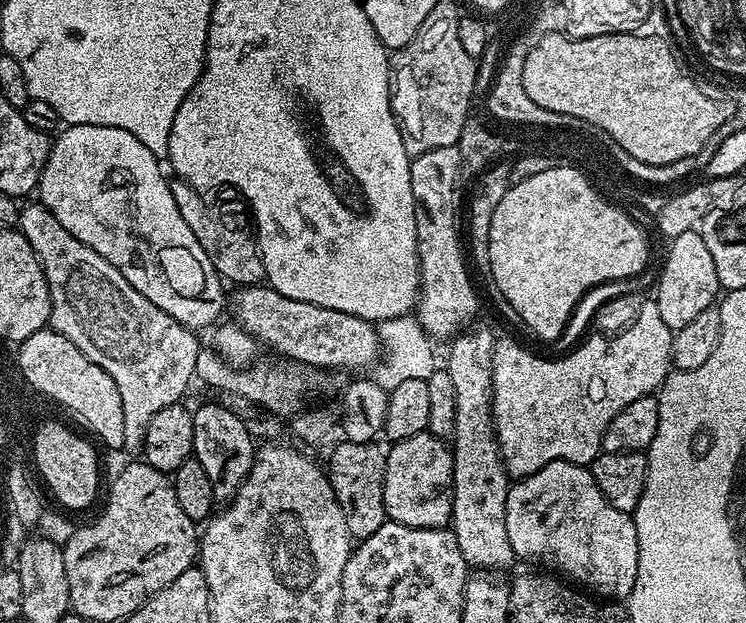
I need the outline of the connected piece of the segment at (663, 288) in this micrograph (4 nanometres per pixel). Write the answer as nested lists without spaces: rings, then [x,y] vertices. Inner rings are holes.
[[[693,230],[671,237],[669,244],[672,245],[668,248],[664,269],[659,269],[658,279],[654,284],[654,299],[658,314],[662,314],[662,322],[666,322],[668,328],[675,330],[698,318],[702,310],[713,307],[722,289],[718,282],[718,270],[714,270],[714,258],[706,242],[702,242],[699,231]]]

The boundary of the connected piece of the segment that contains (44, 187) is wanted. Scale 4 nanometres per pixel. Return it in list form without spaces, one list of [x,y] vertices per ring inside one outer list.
[[[69,124],[63,130],[60,137],[52,140],[52,149],[40,175],[39,203],[44,204],[46,210],[78,238],[78,242],[106,258],[138,294],[150,298],[150,302],[154,302],[158,310],[170,314],[174,322],[193,330],[211,329],[226,312],[226,284],[214,270],[210,258],[206,258],[206,250],[202,250],[198,238],[194,238],[194,230],[190,230],[182,219],[171,194],[169,177],[164,177],[160,169],[161,161],[150,154],[134,134],[118,130],[118,126]]]

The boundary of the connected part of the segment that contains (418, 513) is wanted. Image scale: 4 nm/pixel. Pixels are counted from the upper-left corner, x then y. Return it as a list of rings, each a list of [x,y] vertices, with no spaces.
[[[425,430],[409,440],[398,440],[386,452],[384,462],[384,515],[393,524],[415,528],[442,528],[449,523],[452,507],[452,450],[441,437]]]

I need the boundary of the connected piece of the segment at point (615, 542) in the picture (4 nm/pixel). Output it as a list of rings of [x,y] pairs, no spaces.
[[[559,460],[542,466],[542,470],[534,474],[517,479],[509,487],[506,498],[506,534],[510,534],[512,554],[517,561],[529,560],[532,563],[529,565],[551,570],[597,597],[624,602],[630,590],[634,590],[634,578],[638,578],[636,521],[629,513],[610,506],[585,465]]]

